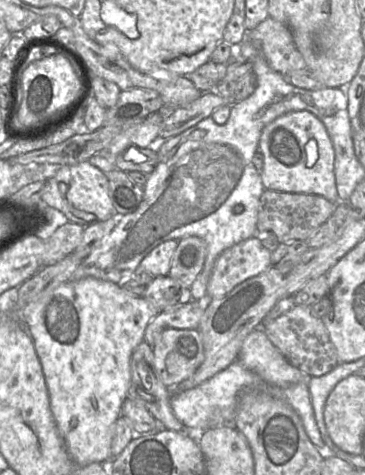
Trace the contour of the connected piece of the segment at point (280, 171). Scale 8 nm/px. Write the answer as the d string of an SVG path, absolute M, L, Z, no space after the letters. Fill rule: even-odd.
M292 111L268 123L262 130L258 151L264 157L261 178L265 189L320 195L339 204L334 147L325 125L313 113Z

